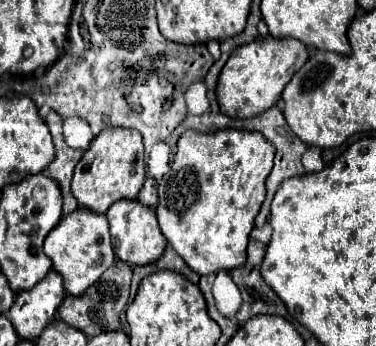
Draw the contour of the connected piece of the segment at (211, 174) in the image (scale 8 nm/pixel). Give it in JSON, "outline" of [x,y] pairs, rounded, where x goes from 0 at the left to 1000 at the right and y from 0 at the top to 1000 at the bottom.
{"outline":[[[495,376],[479,405],[473,405],[473,434],[468,434],[468,451],[463,451],[463,468],[457,468],[457,486],[447,503],[436,503],[436,514],[426,520],[420,532],[420,595],[415,595],[415,624],[420,624],[420,642],[426,642],[426,665],[436,676],[436,688],[447,694],[447,705],[484,740],[484,751],[527,792],[574,792],[585,780],[617,780],[617,775],[633,775],[654,757],[654,711],[660,711],[660,688],[665,688],[665,665],[676,659],[676,630],[702,584],[702,566],[707,566],[707,514],[723,491],[723,468],[729,468],[729,434],[723,434],[723,416],[697,393],[697,387],[681,387],[681,382],[660,382],[660,376],[580,376],[580,382],[559,382],[559,387],[537,387],[537,382],[521,382],[521,376]]]}

